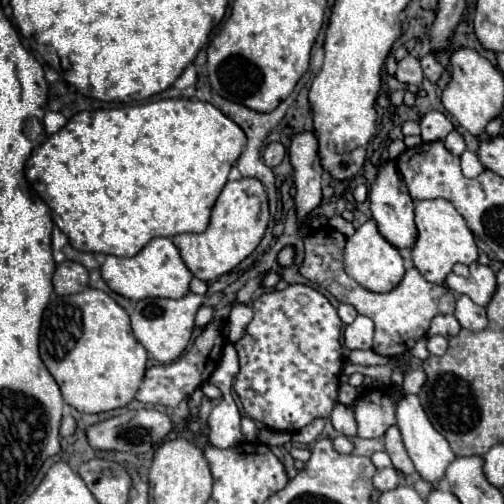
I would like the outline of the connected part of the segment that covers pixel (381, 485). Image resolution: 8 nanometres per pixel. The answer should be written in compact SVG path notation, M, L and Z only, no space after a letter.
M382 468L374 474L372 484L378 492L388 492L400 484L400 474L394 468Z

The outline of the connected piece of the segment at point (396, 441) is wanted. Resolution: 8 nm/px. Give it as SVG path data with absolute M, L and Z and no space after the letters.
M392 426L392 428L386 432L384 440L386 440L386 452L390 454L394 468L396 468L400 474L404 474L404 476L414 474L414 464L412 464L412 460L410 460L406 448L404 448L404 444L402 444L400 430L398 430L396 426Z

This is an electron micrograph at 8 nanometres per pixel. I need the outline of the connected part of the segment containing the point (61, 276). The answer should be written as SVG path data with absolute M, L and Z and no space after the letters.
M64 260L62 264L56 266L52 284L54 284L54 292L58 296L68 296L72 292L80 292L88 286L88 270L78 262Z

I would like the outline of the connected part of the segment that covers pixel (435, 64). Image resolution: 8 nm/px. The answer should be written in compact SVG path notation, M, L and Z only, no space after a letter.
M432 54L420 58L420 64L422 64L422 70L424 70L424 76L426 76L430 82L436 82L436 80L442 76L442 72L444 72L444 68L440 66L440 62L438 62L436 56L432 56Z

